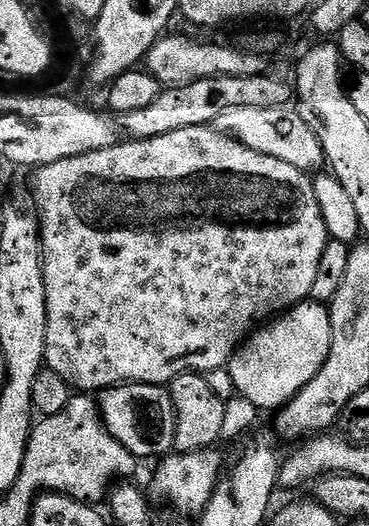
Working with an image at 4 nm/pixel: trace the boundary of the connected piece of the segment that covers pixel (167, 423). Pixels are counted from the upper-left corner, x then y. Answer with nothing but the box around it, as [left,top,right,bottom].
[99,384,177,458]

